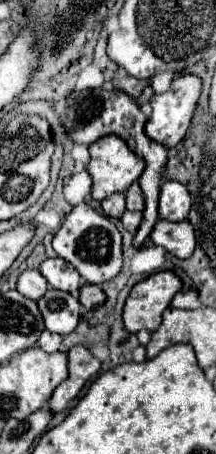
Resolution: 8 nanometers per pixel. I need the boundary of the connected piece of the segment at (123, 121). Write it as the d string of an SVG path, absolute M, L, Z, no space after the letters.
M86 90L86 92L72 92L66 100L66 110L60 118L70 134L70 138L74 142L80 142L80 144L92 144L96 142L98 138L106 136L106 134L116 134L120 138L124 138L124 142L128 144L128 148L146 162L146 168L142 176L140 176L140 188L144 192L144 202L146 202L146 208L144 208L144 220L142 220L142 226L138 228L138 232L134 234L134 240L132 240L132 246L134 248L140 248L146 238L150 236L154 224L158 222L158 194L160 194L160 184L162 184L162 172L164 172L164 166L168 162L168 152L162 144L150 140L146 134L144 134L144 124L146 124L146 116L142 114L140 106L124 92L118 92L118 90Z

